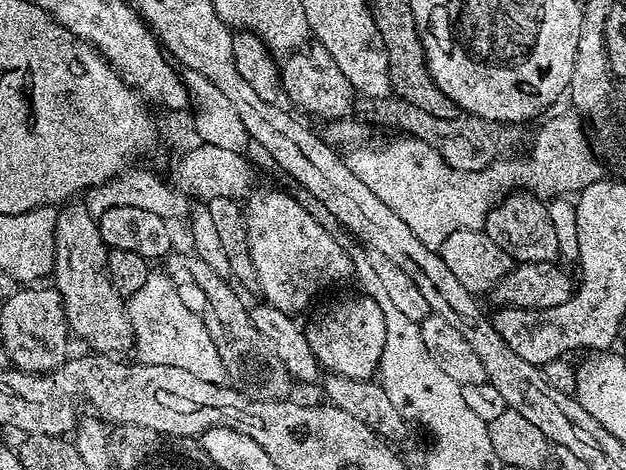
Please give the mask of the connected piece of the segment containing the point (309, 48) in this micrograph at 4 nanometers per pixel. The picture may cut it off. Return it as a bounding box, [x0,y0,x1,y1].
[280,41,355,121]

